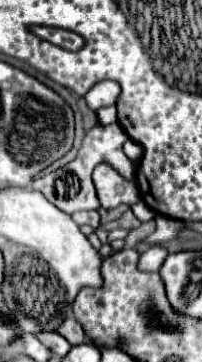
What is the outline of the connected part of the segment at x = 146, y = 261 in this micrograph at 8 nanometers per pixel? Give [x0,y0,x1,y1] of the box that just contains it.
[140,245,168,271]

